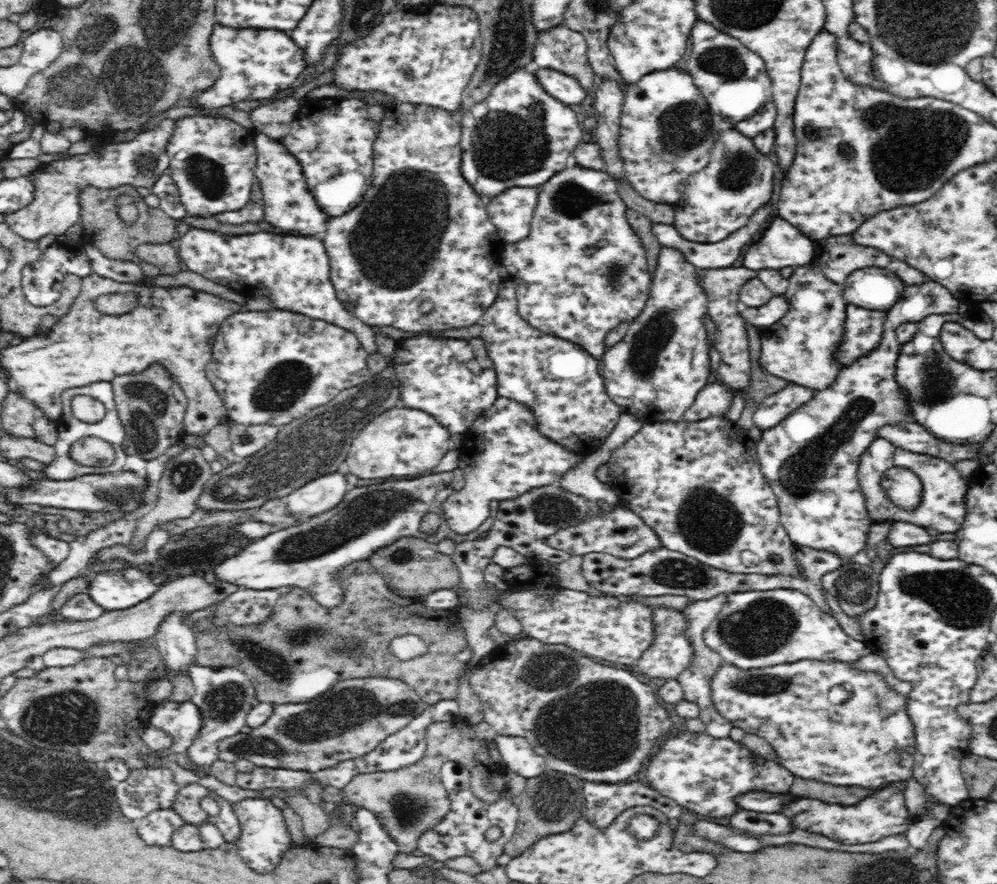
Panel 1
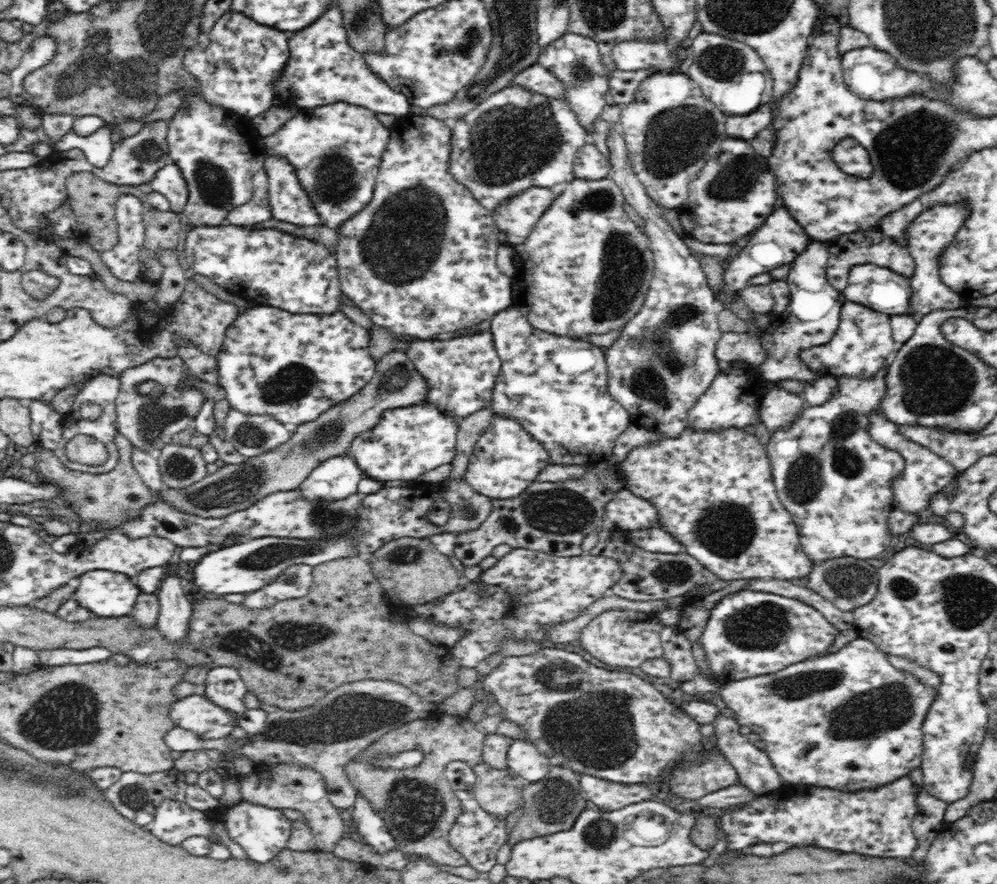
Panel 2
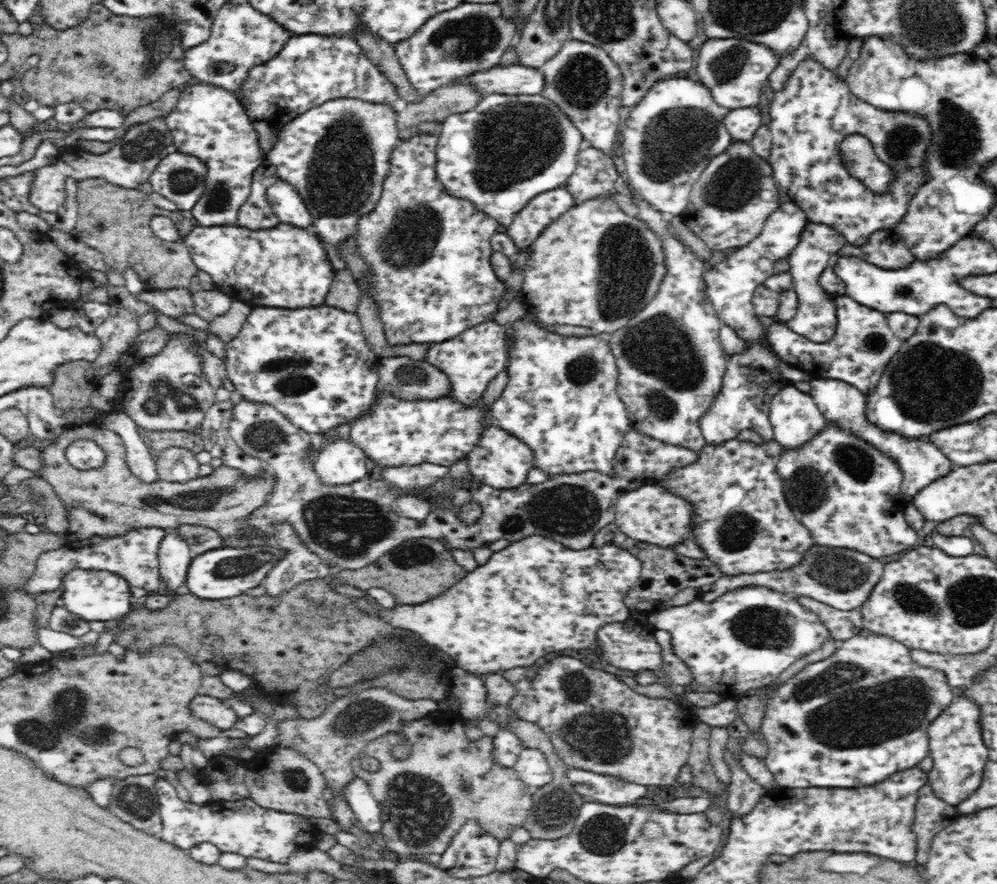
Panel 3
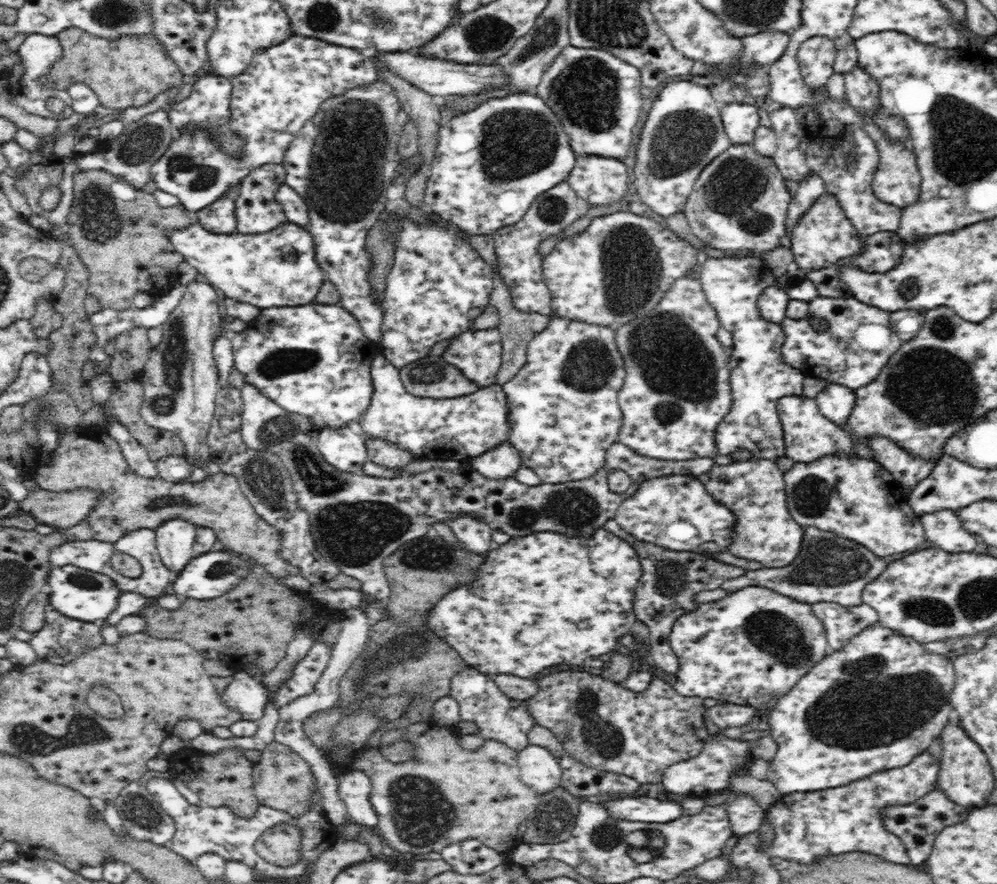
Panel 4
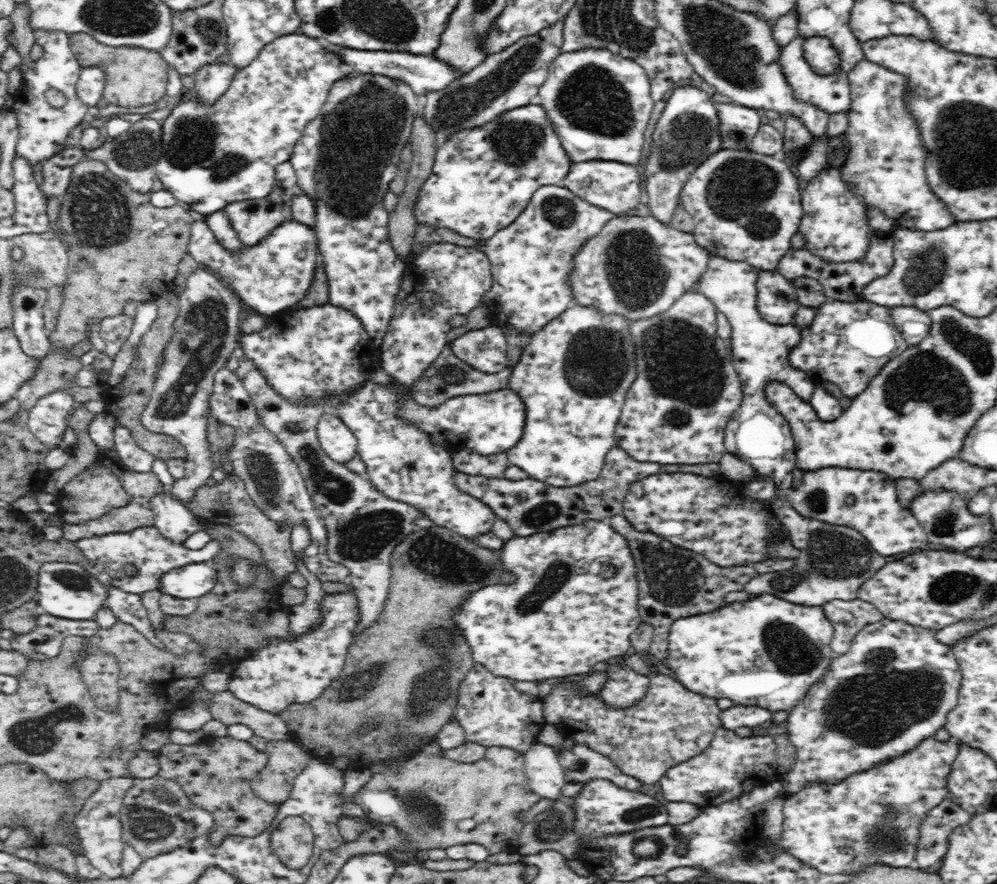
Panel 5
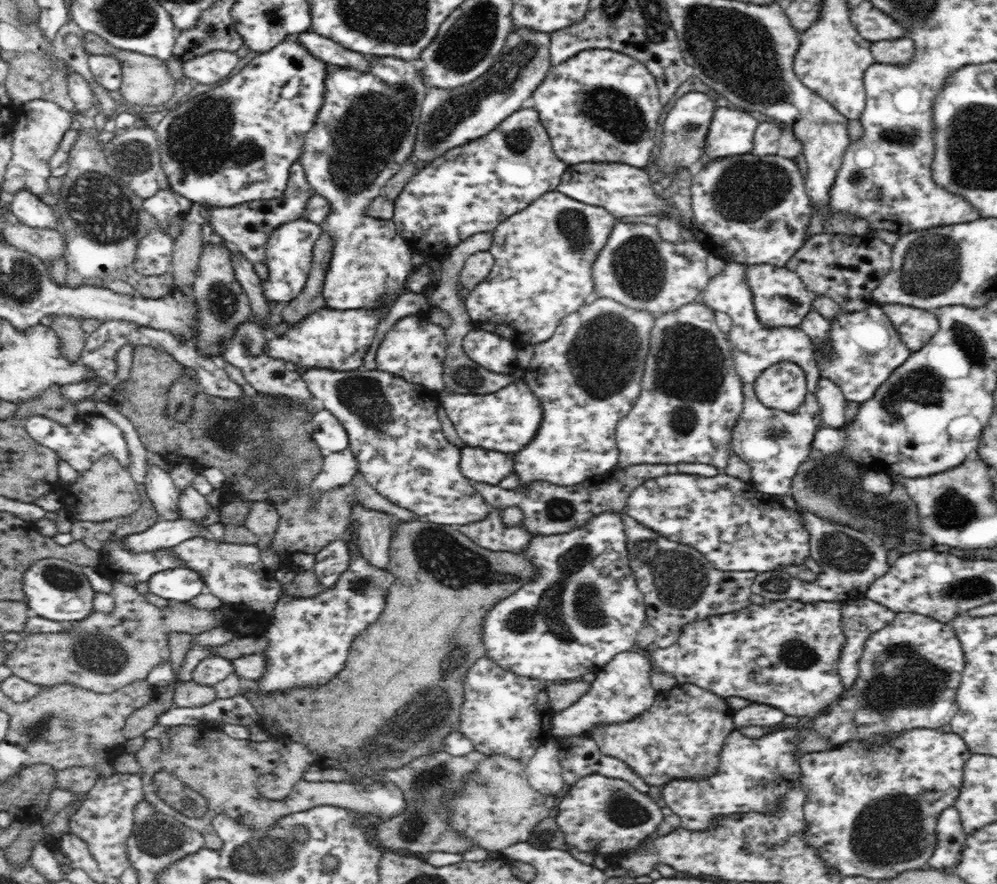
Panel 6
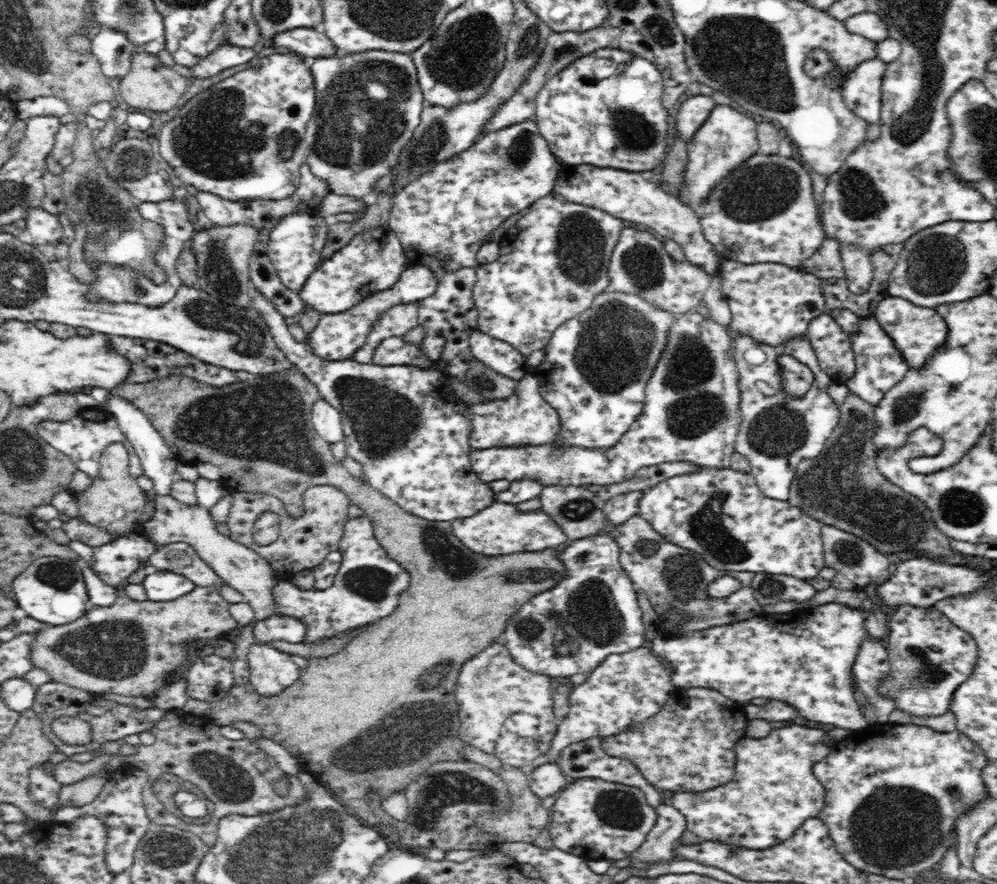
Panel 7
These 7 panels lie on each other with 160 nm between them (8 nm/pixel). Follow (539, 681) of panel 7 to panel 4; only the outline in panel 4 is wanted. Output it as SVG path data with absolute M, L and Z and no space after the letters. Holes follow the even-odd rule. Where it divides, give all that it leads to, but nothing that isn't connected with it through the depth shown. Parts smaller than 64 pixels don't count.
M467 666L451 678L449 695L458 701L460 718L466 722L475 722L484 739L491 738L518 752L529 745L526 734L535 722L526 711L526 703L508 699L489 675Z

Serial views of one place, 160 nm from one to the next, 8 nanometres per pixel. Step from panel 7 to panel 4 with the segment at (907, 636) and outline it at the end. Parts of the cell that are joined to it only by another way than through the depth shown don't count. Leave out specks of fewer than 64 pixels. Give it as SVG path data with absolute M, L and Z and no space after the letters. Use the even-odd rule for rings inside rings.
M876 622L873 625L861 630L856 636L838 651L830 650L818 664L814 664L784 696L780 696L778 702L773 706L767 716L767 724L771 728L770 736L776 743L774 758L768 764L768 778L782 795L790 792L812 792L837 788L850 784L854 780L862 780L875 772L900 768L910 764L920 753L923 753L932 744L934 739L938 739L942 728L950 720L951 694L955 685L955 670L953 661L946 659L942 655L932 655L925 652L923 644L912 640L906 636L896 633L896 631L880 625Z

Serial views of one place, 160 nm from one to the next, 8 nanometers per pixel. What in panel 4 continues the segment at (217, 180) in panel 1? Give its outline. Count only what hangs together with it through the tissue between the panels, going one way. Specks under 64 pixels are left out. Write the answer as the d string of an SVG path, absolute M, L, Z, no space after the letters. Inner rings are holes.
M204 76L193 82L192 93L188 98L180 103L174 104L170 108L169 119L178 134L193 133L194 131L204 131L206 137L210 137L210 141L228 157L241 159L243 157L243 146L245 138L236 134L229 128L231 80L221 78L220 76ZM240 183L230 186L218 200L196 211L198 222L208 232L232 234L237 231L235 202L239 195Z

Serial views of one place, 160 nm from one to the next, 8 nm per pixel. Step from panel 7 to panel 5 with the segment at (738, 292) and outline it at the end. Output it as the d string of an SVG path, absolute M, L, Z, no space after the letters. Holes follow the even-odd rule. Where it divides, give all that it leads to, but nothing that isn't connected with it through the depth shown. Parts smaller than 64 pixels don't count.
M778 270L757 272L757 308L760 316L770 324L792 323L800 306L794 285Z

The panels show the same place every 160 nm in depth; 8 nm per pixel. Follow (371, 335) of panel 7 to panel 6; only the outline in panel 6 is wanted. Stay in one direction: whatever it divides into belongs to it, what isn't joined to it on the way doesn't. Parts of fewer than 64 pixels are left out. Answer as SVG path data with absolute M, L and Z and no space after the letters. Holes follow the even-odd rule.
M415 293L402 294L402 296L400 296L400 298L395 302L388 317L378 324L373 343L369 346L366 356L364 356L363 368L377 368L377 362L374 356L382 342L382 339L386 336L386 332L396 324L396 320L400 320L400 318L404 318L404 316L410 316L410 314L416 314L416 312L423 313L429 309L429 302L423 293L419 293L418 295Z

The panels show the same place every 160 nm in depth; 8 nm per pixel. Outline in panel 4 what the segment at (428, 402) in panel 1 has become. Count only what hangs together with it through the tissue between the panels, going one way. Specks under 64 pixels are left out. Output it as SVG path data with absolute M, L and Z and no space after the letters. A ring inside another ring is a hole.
M497 327L471 328L450 339L441 357L481 389L495 384L502 351Z

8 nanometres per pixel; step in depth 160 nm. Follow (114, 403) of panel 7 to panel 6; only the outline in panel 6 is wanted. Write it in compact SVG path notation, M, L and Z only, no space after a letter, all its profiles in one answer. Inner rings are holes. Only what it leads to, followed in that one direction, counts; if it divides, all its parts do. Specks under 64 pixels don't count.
M148 460L145 476L145 492L156 513L166 522L182 519L179 506L180 489L174 484L170 473L161 470Z

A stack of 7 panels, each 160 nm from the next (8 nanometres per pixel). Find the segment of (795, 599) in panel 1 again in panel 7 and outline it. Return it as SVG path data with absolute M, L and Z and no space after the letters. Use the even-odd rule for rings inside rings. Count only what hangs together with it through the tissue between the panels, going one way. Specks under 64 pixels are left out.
M830 602L817 608L789 613L763 613L748 620L711 626L680 638L656 638L648 644L651 653L670 664L672 684L677 690L709 688L743 703L752 698L790 703L805 720L835 727L860 730L869 725L860 713L852 682L852 664L864 640L864 616L861 608Z

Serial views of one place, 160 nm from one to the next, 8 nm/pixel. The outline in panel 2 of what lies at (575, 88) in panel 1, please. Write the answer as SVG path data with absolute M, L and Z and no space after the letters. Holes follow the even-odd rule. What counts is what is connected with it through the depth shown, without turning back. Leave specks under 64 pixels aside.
M539 63L526 68L516 75L509 85L521 86L522 88L549 98L564 100L566 98L566 87L552 72L544 69Z

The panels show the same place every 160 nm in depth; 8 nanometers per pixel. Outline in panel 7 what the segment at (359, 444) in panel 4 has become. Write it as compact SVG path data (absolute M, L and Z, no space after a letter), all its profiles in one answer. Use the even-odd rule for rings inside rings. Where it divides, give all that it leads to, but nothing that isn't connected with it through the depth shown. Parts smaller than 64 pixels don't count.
M320 398L312 407L313 430L329 445L336 444L344 438L341 416L336 408Z

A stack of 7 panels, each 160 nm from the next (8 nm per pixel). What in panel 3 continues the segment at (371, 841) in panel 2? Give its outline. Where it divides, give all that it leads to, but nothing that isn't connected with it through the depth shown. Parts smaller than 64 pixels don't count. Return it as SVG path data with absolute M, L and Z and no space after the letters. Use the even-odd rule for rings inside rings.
M358 777L352 779L344 790L346 801L353 810L355 822L365 832L375 835L379 840L383 829L383 817L381 816L380 804L369 790L365 780Z

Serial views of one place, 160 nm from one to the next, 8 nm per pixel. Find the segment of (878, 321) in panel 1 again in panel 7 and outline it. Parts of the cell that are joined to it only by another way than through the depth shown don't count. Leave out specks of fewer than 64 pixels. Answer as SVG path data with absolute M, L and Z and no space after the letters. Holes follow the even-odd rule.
M874 315L859 317L858 328L856 332L848 333L848 341L854 351L856 370L854 370L854 376L848 378L844 384L848 387L849 392L858 395L870 404L878 405L884 394L904 378L910 366L897 351L892 338L886 334Z

